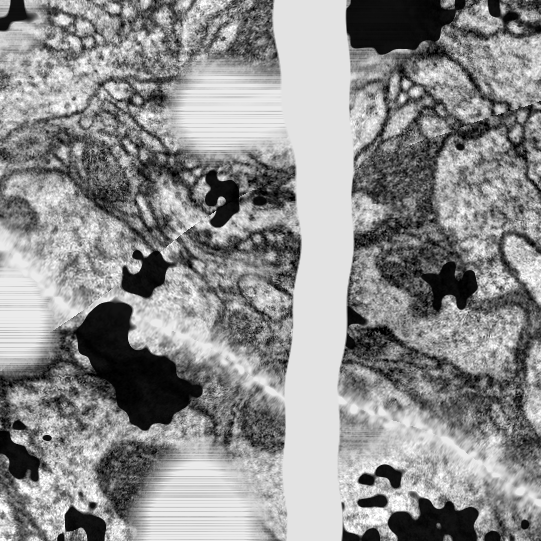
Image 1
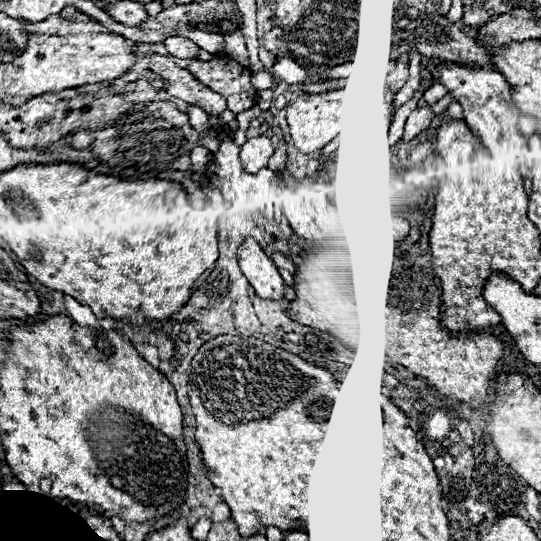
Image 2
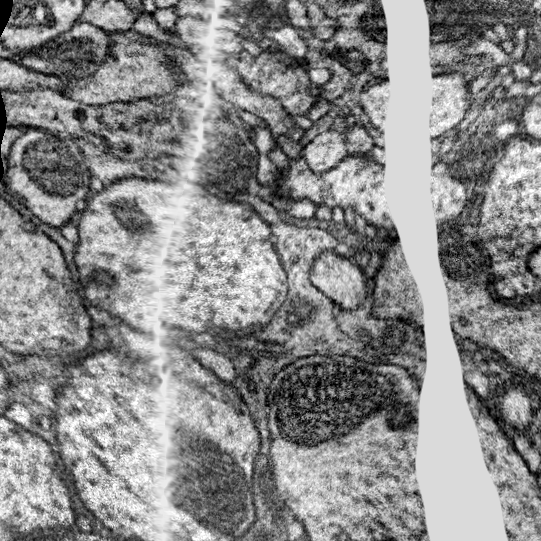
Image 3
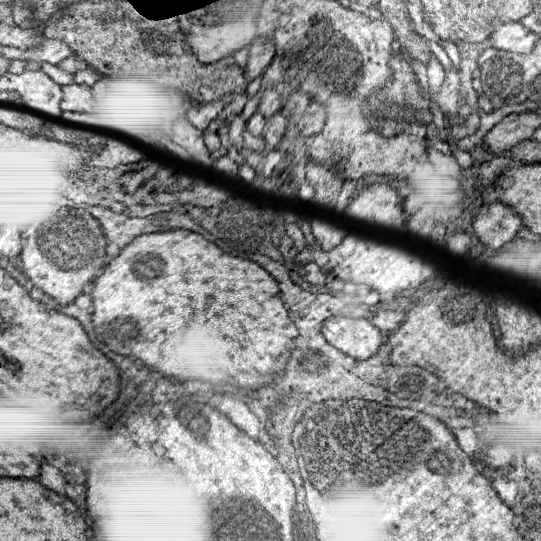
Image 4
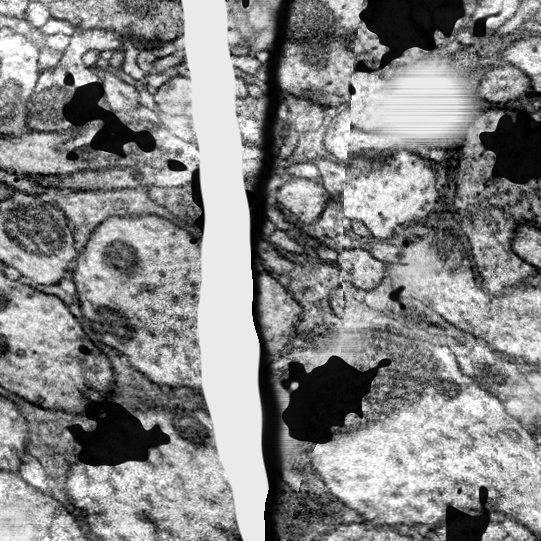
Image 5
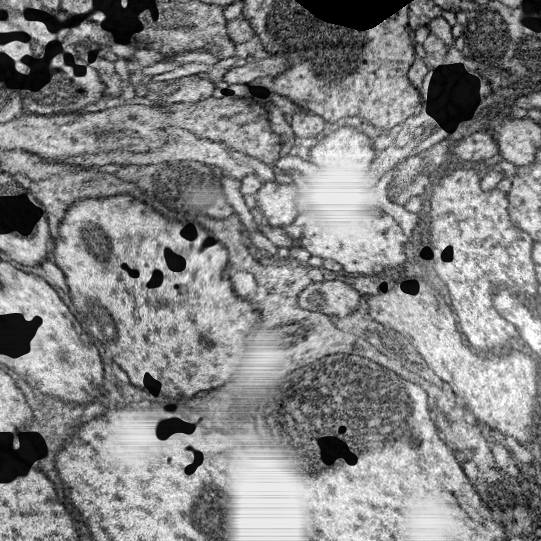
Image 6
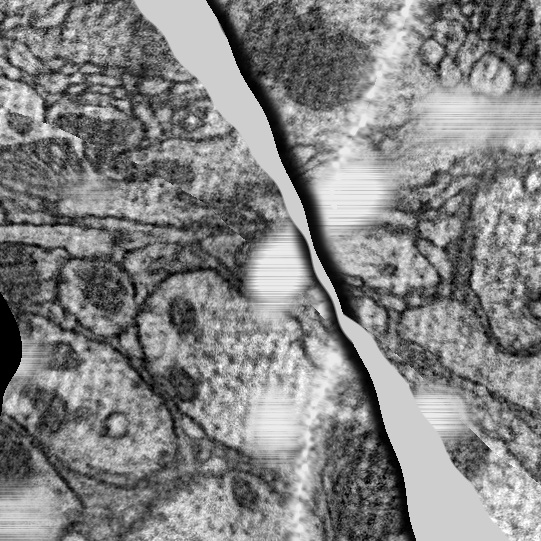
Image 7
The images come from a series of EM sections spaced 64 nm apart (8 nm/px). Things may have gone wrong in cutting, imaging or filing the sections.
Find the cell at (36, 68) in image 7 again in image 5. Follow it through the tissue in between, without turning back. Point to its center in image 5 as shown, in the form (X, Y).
(12, 4)

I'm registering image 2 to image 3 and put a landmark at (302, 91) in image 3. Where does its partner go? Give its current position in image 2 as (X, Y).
(241, 95)

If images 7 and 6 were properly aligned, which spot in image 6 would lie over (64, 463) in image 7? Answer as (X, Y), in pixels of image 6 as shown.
(26, 381)

